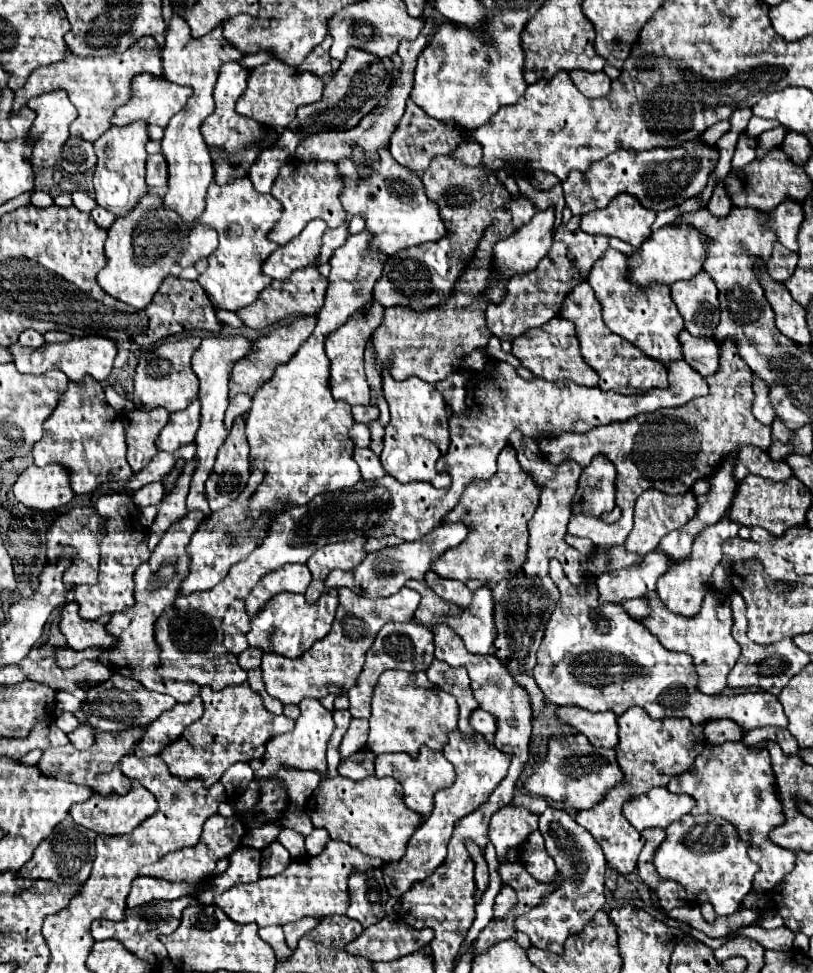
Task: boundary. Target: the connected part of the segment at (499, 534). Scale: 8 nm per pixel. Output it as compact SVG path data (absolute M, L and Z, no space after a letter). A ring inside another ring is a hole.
M507 445L499 453L499 469L495 477L483 481L483 479L473 479L461 499L459 499L459 515L455 517L455 509L443 519L443 521L463 521L469 525L471 533L469 537L445 551L437 563L433 563L433 571L439 577L445 579L457 579L457 581L467 581L467 579L479 579L479 581L489 581L489 583L499 583L503 579L515 577L515 573L525 565L527 561L527 543L529 543L529 527L527 523L531 521L537 505L539 505L539 495L541 495L541 485L533 479L531 473L523 471L523 467L517 461L517 451Z

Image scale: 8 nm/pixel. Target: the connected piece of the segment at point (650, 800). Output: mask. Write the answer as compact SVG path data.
M655 787L623 807L625 819L639 831L649 827L667 829L671 823L691 813L695 799L691 795L675 795L667 787Z

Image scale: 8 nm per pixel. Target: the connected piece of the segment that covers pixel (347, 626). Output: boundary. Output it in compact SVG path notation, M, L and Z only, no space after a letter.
M347 587L339 589L339 617L335 617L333 629L327 637L317 641L305 655L297 659L289 659L279 653L263 655L263 681L265 689L271 697L281 703L301 703L303 697L321 699L329 693L347 695L347 691L357 683L357 675L363 669L363 659L367 649L371 647L379 629L389 621L413 621L415 609L419 607L421 595L415 589L403 587L399 593L391 597L367 599L361 597Z

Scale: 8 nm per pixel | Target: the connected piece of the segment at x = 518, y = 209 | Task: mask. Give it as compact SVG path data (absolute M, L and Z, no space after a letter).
M525 197L523 199L513 199L511 211L513 211L513 223L507 227L507 233L513 233L515 229L519 229L521 225L525 225L537 213L537 209Z

